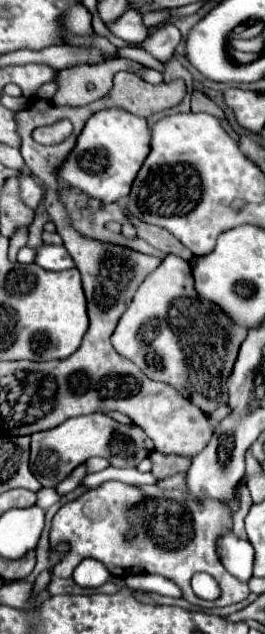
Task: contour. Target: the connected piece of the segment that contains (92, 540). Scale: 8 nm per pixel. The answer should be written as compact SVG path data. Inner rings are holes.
M183 472L173 474L153 486L105 482L61 506L53 516L49 540L53 546L67 542L69 554L53 568L53 574L57 578L71 578L81 560L95 558L119 578L141 572L161 574L181 586L185 600L204 609L225 607L246 599L249 596L247 584L231 576L215 554L217 538L233 524L231 514L213 498L197 500L185 486L185 476ZM195 572L207 572L219 582L221 595L218 599L207 601L193 594L191 576Z

